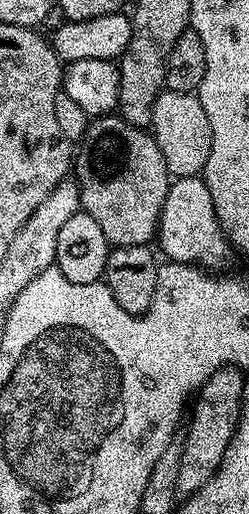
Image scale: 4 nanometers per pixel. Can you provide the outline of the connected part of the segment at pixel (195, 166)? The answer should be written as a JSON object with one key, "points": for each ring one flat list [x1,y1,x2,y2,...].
{"points":[[164,90,153,106,149,128,172,177,198,176,202,173,205,162,209,162,211,127,198,95]]}

